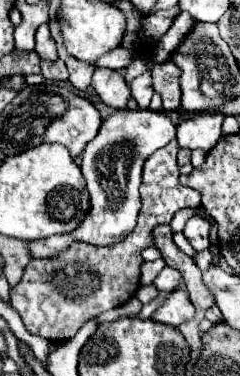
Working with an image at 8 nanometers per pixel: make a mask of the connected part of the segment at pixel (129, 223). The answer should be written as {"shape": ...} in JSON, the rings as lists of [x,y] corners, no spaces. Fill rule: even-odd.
{"shape":[[[150,109],[138,111],[114,111],[108,121],[102,123],[98,135],[86,145],[82,153],[82,175],[88,183],[90,191],[90,211],[74,233],[46,237],[42,241],[30,243],[32,257],[54,257],[72,243],[88,243],[88,245],[114,245],[124,241],[128,233],[136,227],[136,217],[140,211],[140,177],[144,161],[160,147],[168,145],[176,137],[176,125],[168,115]]]}

